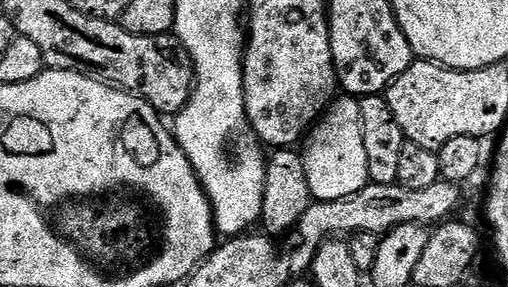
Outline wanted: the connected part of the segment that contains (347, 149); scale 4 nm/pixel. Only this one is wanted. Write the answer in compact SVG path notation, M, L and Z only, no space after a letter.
M337 96L327 110L308 131L302 142L306 180L310 180L310 192L318 202L342 200L354 196L363 186L369 185L366 168L366 143L362 141L362 112L360 98Z

